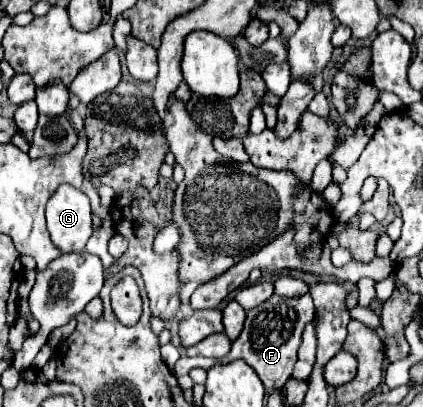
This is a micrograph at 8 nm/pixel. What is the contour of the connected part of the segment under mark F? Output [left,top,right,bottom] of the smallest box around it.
[174,294,314,390]

